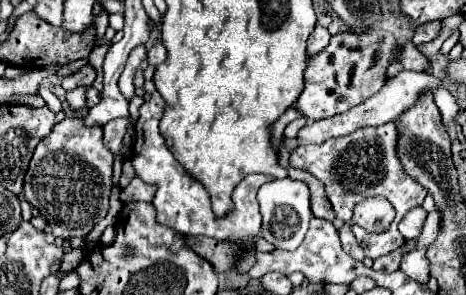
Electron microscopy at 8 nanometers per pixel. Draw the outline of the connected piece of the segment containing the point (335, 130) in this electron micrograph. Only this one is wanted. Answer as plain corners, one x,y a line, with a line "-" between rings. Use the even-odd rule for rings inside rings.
403,70
397,76
393,76
391,80
387,80
387,84
369,100
365,100
363,104
339,114
339,116
331,116
331,118
323,118
319,122
309,122
305,128
299,130
299,144
323,144
331,138
339,138
339,136
347,136
359,128
365,126
379,126
385,122
391,122
393,118
397,118
401,112
405,112
409,106
413,106
417,102
417,98
427,92
433,90
437,86
443,86
443,82
431,74
425,72
415,72
415,70

